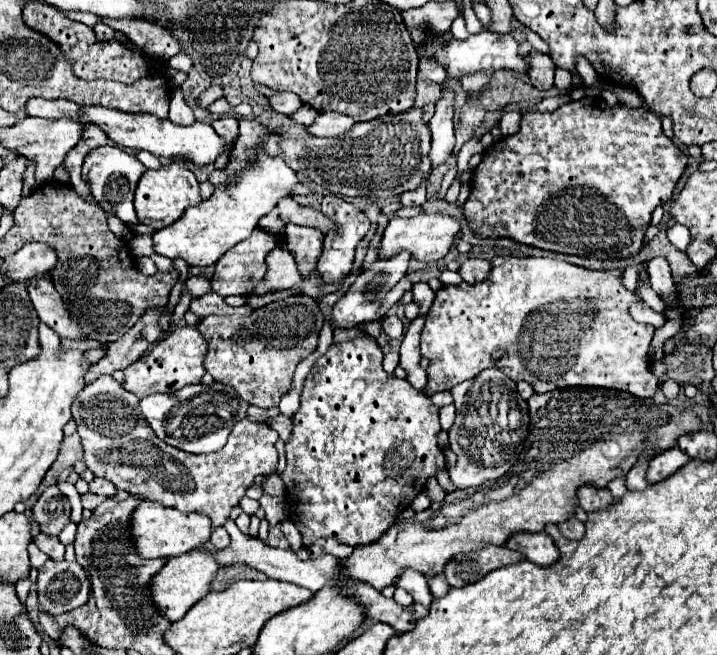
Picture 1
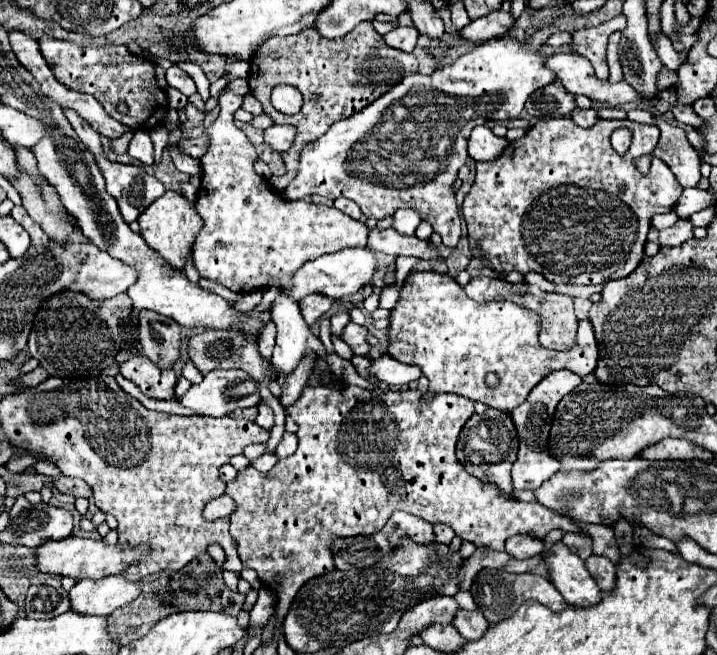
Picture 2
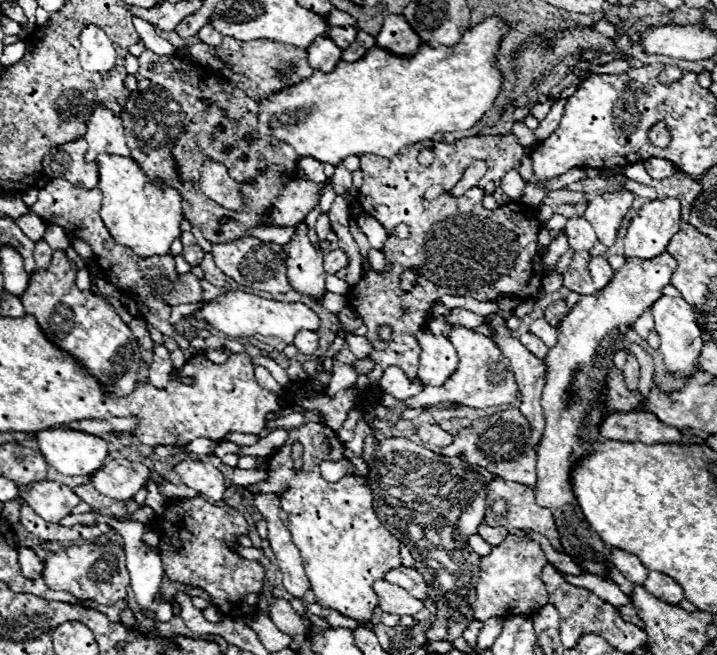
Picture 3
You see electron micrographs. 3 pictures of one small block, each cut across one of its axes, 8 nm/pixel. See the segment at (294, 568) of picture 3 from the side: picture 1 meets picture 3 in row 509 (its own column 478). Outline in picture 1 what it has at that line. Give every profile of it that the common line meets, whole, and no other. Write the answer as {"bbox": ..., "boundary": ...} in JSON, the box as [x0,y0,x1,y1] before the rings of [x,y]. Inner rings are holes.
{"bbox":[458,258,490,282],"boundary":[[[466,258],[462,264],[460,264],[460,270],[458,274],[466,280],[466,282],[482,282],[486,280],[488,276],[488,266],[490,262],[484,260],[484,258]]]}

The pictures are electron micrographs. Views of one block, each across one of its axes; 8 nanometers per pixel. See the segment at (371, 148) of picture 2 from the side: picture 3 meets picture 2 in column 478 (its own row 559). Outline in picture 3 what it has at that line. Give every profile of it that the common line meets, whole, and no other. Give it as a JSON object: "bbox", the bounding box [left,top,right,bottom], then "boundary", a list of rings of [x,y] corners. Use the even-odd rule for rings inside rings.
{"bbox":[42,542,128,606],"boundary":[[[112,542],[106,544],[80,544],[52,552],[44,560],[42,578],[50,590],[70,592],[82,600],[94,600],[102,606],[112,606],[128,596],[128,570],[124,562],[124,550]]]}

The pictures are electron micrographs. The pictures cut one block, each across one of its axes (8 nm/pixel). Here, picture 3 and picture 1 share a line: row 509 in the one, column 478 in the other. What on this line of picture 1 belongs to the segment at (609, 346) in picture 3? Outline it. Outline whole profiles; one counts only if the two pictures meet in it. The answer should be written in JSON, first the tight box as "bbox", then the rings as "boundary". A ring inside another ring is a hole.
{"bbox":[444,544,524,588],"boundary":[[[486,544],[480,550],[456,554],[456,558],[452,558],[444,566],[444,578],[450,586],[462,588],[466,584],[478,582],[480,578],[484,578],[488,572],[496,568],[502,568],[520,560],[524,560],[524,556],[516,550],[510,550],[506,546]]]}

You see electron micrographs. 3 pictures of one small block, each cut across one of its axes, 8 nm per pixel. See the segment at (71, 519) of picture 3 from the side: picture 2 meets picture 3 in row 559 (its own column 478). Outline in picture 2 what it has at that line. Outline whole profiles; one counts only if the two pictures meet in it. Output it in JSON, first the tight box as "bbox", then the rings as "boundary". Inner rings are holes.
{"bbox":[468,126,508,162],"boundary":[[[476,126],[468,138],[468,152],[474,160],[478,162],[488,162],[494,160],[502,154],[504,146],[508,144],[506,138],[498,138],[492,134],[490,128],[486,126]]]}

